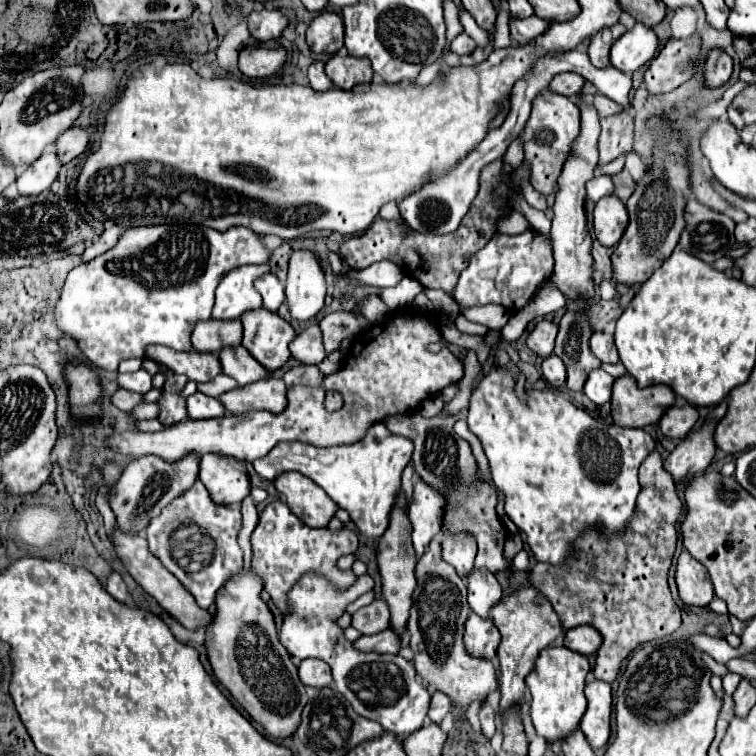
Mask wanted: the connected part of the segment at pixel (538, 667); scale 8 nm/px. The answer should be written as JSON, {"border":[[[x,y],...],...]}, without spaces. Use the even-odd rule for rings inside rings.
{"border":[[[548,646],[540,650],[534,668],[526,676],[526,684],[532,694],[532,724],[536,728],[536,734],[546,738],[548,742],[558,742],[570,732],[576,730],[580,724],[580,718],[586,712],[586,676],[590,672],[590,662],[586,656],[576,654],[572,650],[566,650],[564,646],[554,648]]]}

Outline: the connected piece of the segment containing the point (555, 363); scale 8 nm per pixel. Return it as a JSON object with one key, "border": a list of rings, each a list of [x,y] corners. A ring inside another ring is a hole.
{"border":[[[552,354],[548,356],[544,362],[542,362],[542,374],[544,374],[544,380],[552,386],[552,388],[560,388],[564,382],[566,382],[566,368],[562,364],[562,360]]]}

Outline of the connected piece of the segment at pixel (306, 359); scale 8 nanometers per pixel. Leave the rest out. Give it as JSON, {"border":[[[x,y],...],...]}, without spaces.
{"border":[[[308,324],[290,344],[292,356],[302,364],[318,364],[326,358],[322,346],[322,330],[318,324]]]}

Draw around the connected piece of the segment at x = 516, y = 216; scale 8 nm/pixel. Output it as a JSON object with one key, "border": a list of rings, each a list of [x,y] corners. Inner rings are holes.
{"border":[[[512,212],[508,218],[500,220],[498,224],[498,232],[504,232],[504,234],[518,234],[528,228],[530,228],[530,222],[520,212]]]}

